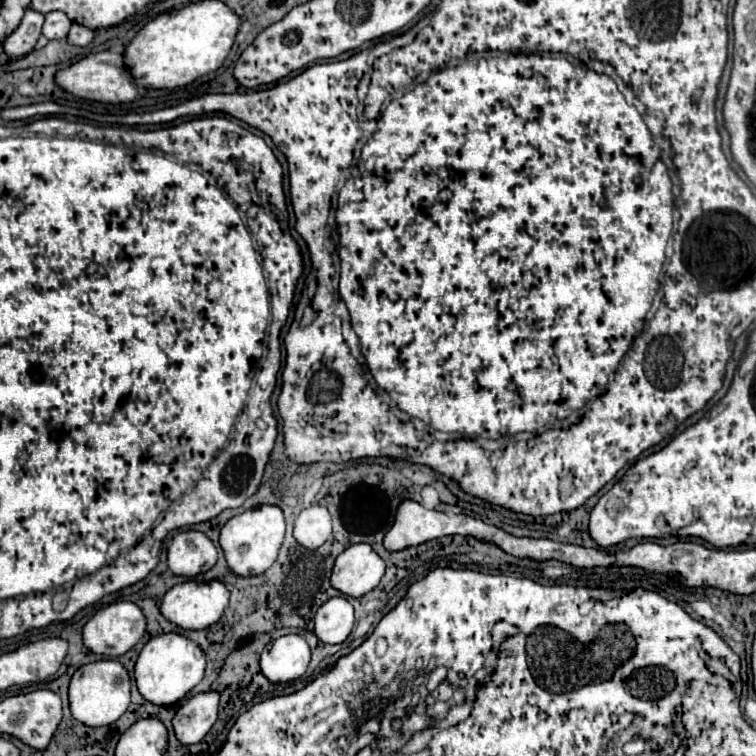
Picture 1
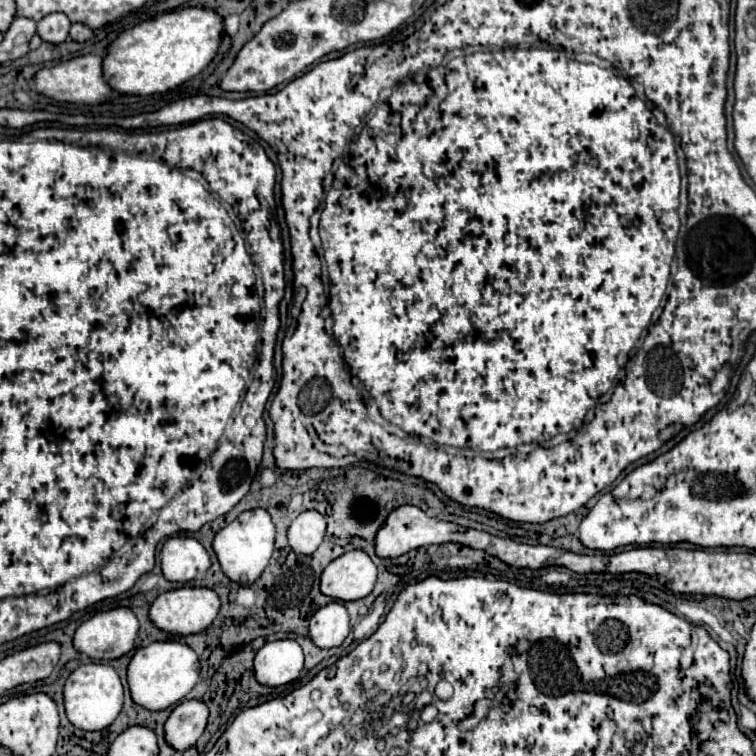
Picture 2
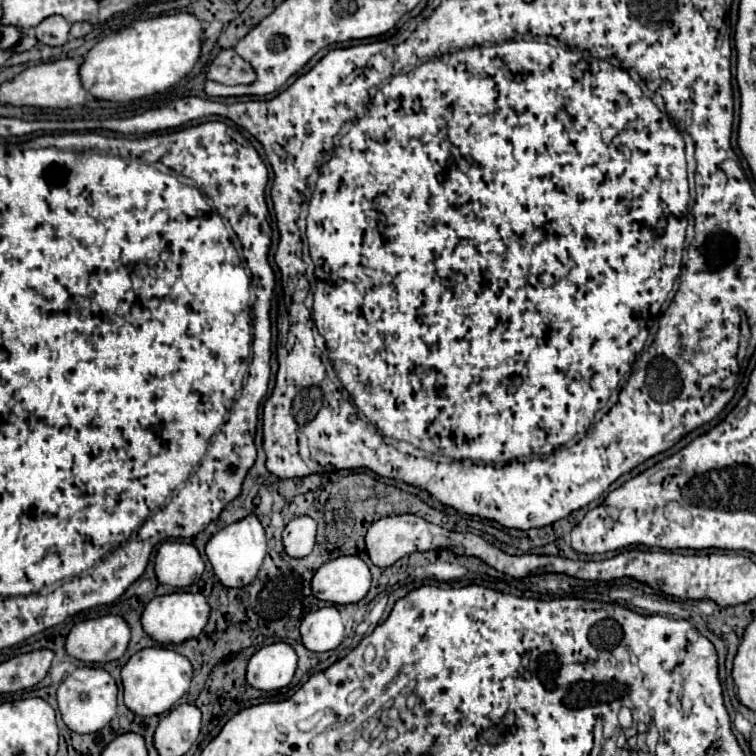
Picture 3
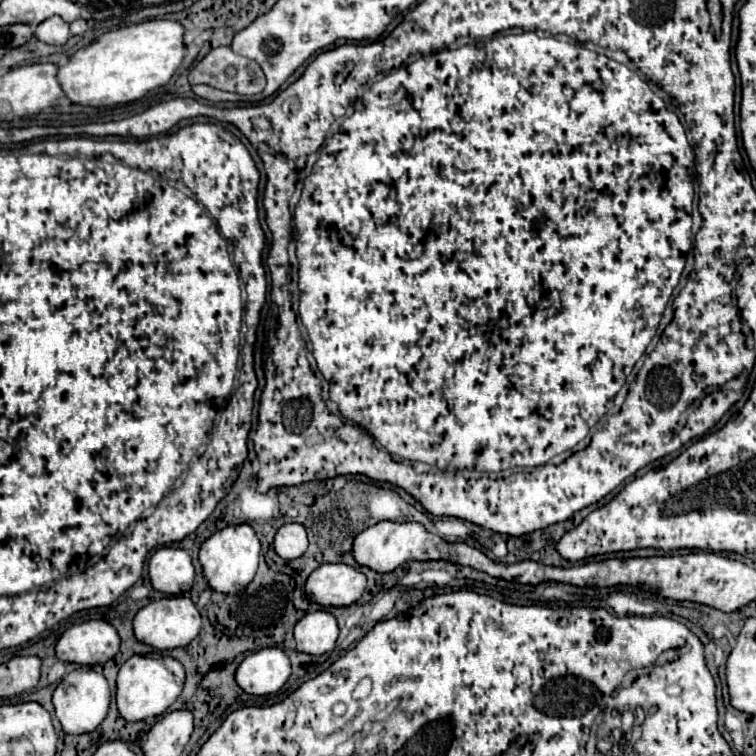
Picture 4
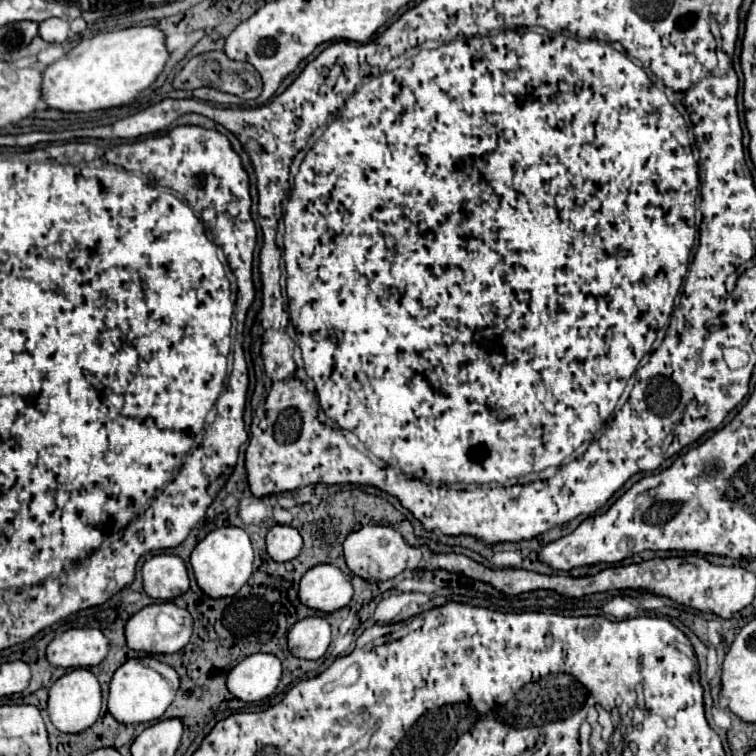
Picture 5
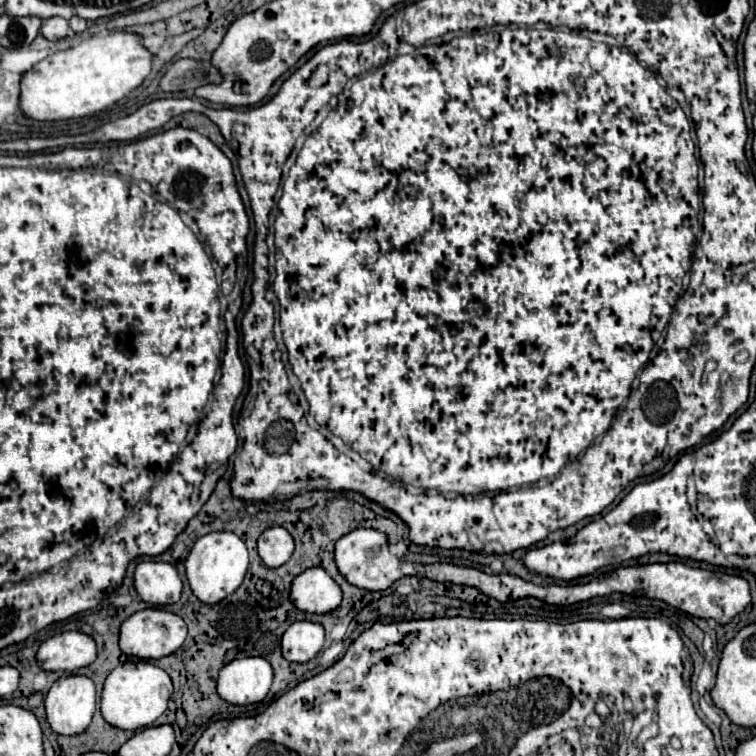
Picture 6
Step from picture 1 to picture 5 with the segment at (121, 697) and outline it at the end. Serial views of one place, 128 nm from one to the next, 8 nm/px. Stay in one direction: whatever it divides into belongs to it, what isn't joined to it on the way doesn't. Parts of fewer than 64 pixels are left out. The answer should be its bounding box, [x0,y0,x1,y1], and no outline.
[48,668,102,734]

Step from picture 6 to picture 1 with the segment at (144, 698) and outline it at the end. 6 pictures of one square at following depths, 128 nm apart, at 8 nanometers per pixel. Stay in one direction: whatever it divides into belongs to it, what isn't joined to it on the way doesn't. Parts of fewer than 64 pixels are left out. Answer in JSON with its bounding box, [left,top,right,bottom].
[134,632,206,706]

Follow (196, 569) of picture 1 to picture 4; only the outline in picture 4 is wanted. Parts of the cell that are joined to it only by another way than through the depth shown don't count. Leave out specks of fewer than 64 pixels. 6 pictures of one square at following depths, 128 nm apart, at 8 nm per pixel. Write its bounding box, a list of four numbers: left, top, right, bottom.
[150,548,194,594]

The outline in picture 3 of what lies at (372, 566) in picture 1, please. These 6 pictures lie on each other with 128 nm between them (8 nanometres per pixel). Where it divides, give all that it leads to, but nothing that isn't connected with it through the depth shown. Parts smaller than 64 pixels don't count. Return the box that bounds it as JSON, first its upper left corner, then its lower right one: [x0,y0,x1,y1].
[312,556,370,604]

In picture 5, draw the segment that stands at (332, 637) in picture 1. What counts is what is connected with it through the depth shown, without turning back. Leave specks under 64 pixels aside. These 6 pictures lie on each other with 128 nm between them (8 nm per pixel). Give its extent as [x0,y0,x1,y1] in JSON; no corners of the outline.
[288,616,330,660]

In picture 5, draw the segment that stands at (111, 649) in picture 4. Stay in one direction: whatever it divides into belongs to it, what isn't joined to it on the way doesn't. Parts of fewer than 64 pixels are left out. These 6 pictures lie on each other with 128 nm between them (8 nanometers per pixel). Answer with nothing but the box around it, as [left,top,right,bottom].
[46,628,110,668]

